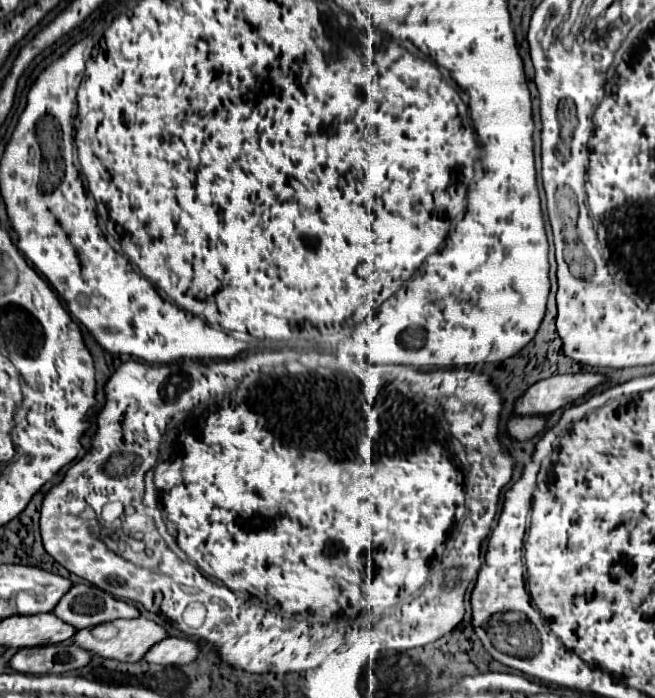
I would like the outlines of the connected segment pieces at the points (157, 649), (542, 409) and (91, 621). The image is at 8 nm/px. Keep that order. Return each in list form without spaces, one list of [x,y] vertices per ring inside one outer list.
[[[168,636],[160,642],[156,642],[146,654],[144,660],[148,664],[190,664],[198,658],[198,644],[184,638]]]
[[[596,372],[562,374],[540,380],[516,402],[516,414],[552,414],[554,410],[584,398],[590,390],[604,382],[606,376]]]
[[[86,582],[72,584],[72,588],[60,598],[52,610],[62,622],[74,628],[90,628],[102,622],[112,622],[116,618],[136,618],[140,612],[124,600],[118,600],[96,586]]]

